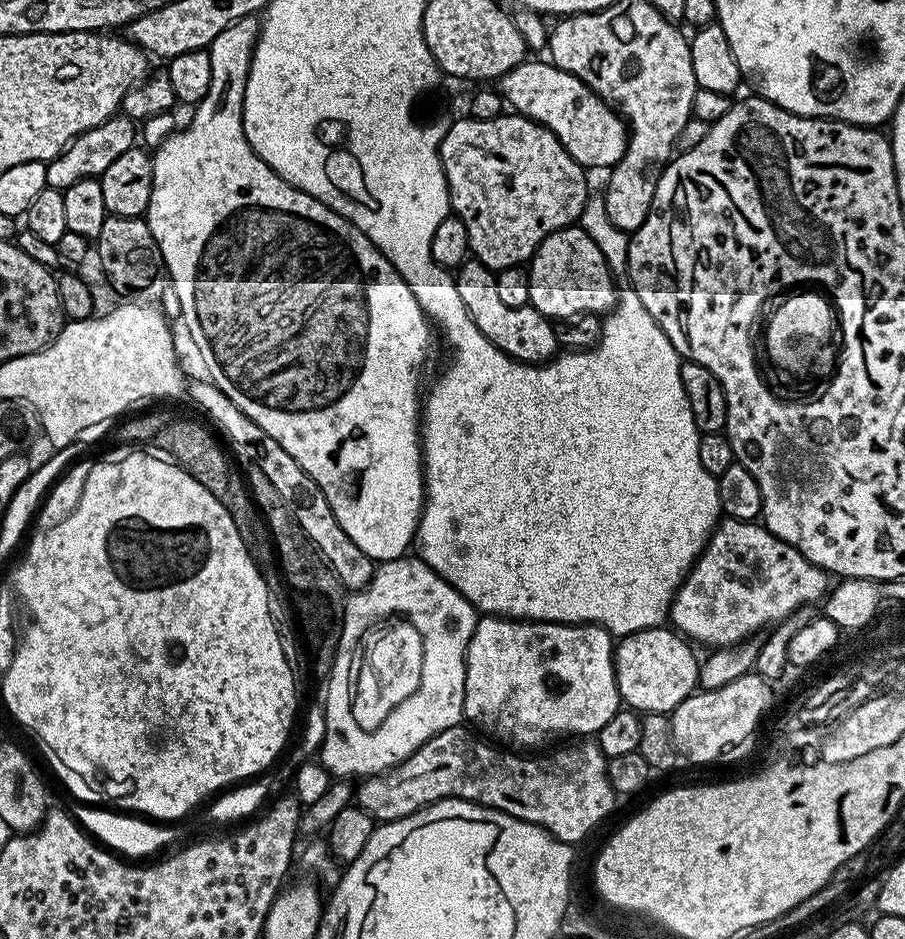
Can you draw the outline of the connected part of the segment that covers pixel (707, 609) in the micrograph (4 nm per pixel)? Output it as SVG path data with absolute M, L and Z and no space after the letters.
M724 518L717 523L711 538L708 539L707 546L704 547L700 557L696 559L695 566L688 571L688 577L680 583L680 588L676 592L676 596L672 599L670 624L677 633L683 634L689 641L695 642L697 645L699 645L698 643L709 644L707 647L712 650L717 648L729 648L731 644L741 644L743 640L755 637L755 632L761 631L760 633L763 633L765 630L787 621L789 618L792 618L788 616L794 615L799 608L804 608L807 604L814 603L815 600L818 600L818 602L823 601L830 591L830 583L828 584L828 580L830 581L829 573L823 572L818 566L814 566L806 558L802 558L802 554L798 554L798 550L794 550L794 546L790 546L786 542L779 540L774 534L770 534L770 530L765 528L763 523Z

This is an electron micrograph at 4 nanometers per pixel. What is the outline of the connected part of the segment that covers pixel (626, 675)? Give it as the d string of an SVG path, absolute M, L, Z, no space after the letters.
M668 626L647 628L623 637L614 648L616 685L621 701L641 714L673 712L698 688L700 666L691 647L693 645L683 635Z

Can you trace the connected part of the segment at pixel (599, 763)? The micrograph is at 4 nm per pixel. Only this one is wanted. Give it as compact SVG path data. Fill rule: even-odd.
M457 726L437 732L435 736L423 741L418 751L400 763L391 765L383 774L373 774L361 779L354 788L355 803L370 813L373 821L387 822L404 820L437 800L470 800L473 804L497 808L499 812L505 812L519 820L539 824L541 828L547 828L553 836L573 846L579 845L578 842L583 836L590 835L592 828L598 827L618 803L617 794L610 786L608 777L609 759L602 754L599 744L595 742L576 742L573 743L576 744L573 748L564 748L545 760L535 760L532 757L535 755L532 754L517 754L512 750L500 753L499 747L493 746L475 731L472 733L467 730L472 731L467 727Z

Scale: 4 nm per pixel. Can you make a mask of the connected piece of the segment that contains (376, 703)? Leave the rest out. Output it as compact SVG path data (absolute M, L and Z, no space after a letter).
M392 622L384 627L376 630L381 632L373 631L363 641L362 663L354 676L352 713L357 722L369 730L377 728L399 704L418 690L422 674L423 634L407 622Z

